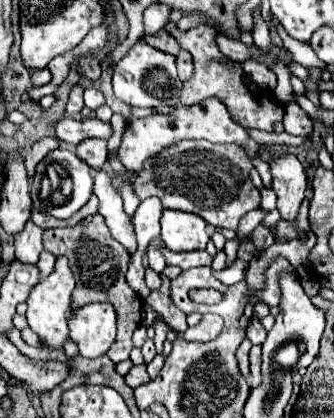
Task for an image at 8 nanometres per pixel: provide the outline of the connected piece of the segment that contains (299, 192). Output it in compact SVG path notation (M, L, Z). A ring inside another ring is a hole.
M281 154L279 158L271 158L271 174L281 220L295 222L299 204L305 198L307 190L307 176L303 172L303 166L293 154Z

